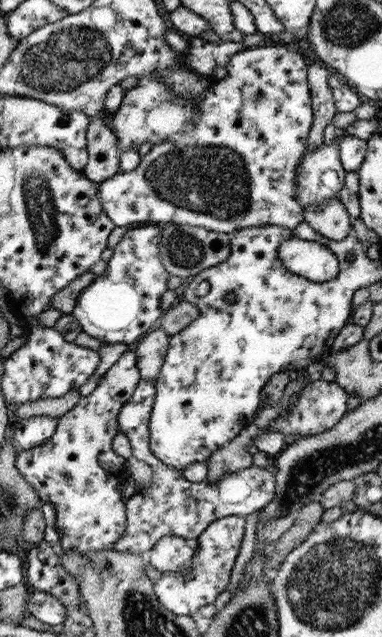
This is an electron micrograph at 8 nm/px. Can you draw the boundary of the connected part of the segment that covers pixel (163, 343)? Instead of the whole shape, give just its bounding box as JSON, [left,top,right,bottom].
[134,327,170,381]

